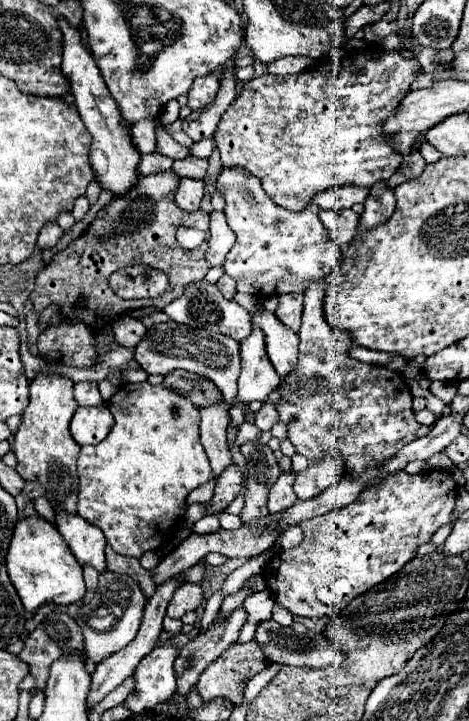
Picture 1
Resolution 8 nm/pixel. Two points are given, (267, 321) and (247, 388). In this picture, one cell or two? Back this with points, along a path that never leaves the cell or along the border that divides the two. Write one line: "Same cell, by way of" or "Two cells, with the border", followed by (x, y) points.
Two cells, with the border (253, 327), (261, 328), (262, 332), (264, 332), (265, 349), (268, 358), (272, 362), (274, 370), (281, 376), (281, 379)

